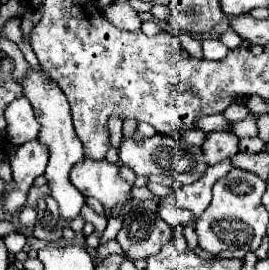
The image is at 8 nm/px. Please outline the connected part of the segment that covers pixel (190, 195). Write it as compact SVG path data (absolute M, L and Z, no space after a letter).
M228 159L218 163L218 165L214 165L214 167L210 167L210 169L206 169L206 173L198 181L194 181L190 185L182 185L176 191L176 201L182 207L190 209L194 219L196 219L198 213L202 213L208 207L210 197L212 197L212 185L216 183L216 179L226 175L230 169L232 169L232 165L230 165Z

